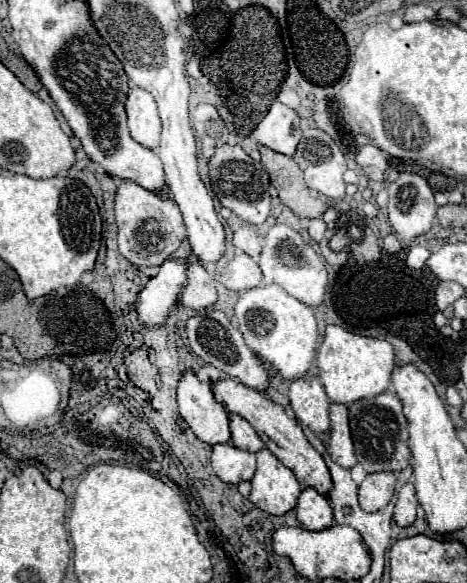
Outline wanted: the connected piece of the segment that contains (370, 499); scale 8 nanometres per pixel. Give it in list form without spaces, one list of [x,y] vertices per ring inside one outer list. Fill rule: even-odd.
[[[394,472],[368,474],[366,480],[358,488],[360,506],[366,512],[382,510],[390,502],[390,498],[394,496],[394,488],[396,488],[396,474]]]

